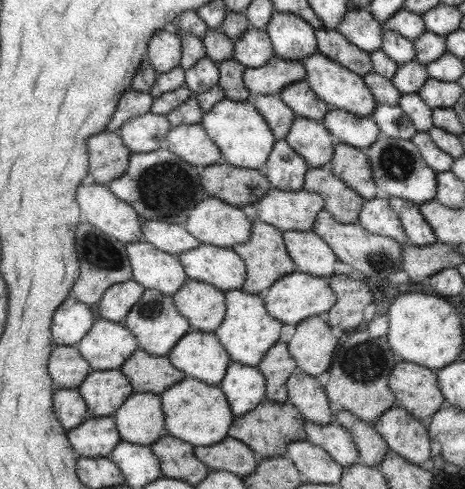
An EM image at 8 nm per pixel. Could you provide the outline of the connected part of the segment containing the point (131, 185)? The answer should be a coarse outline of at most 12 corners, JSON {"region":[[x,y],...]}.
{"region":[[162,148],[131,152],[106,186],[141,221],[184,223],[206,199],[192,167]]}

